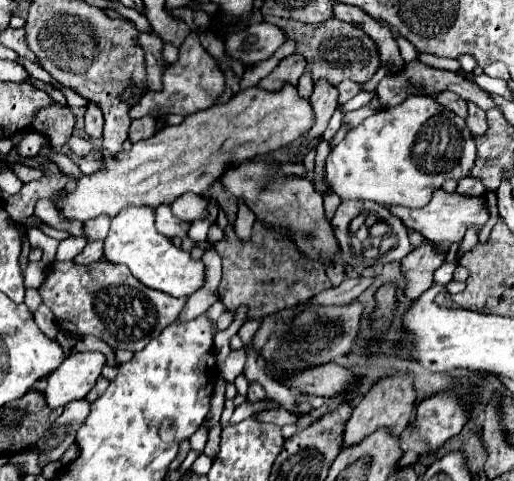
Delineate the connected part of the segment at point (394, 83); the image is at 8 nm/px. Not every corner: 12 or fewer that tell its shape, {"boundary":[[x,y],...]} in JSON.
{"boundary":[[409,62],[377,86],[383,106],[399,106],[421,88],[465,90],[483,110],[495,106],[483,88],[455,72]]}

